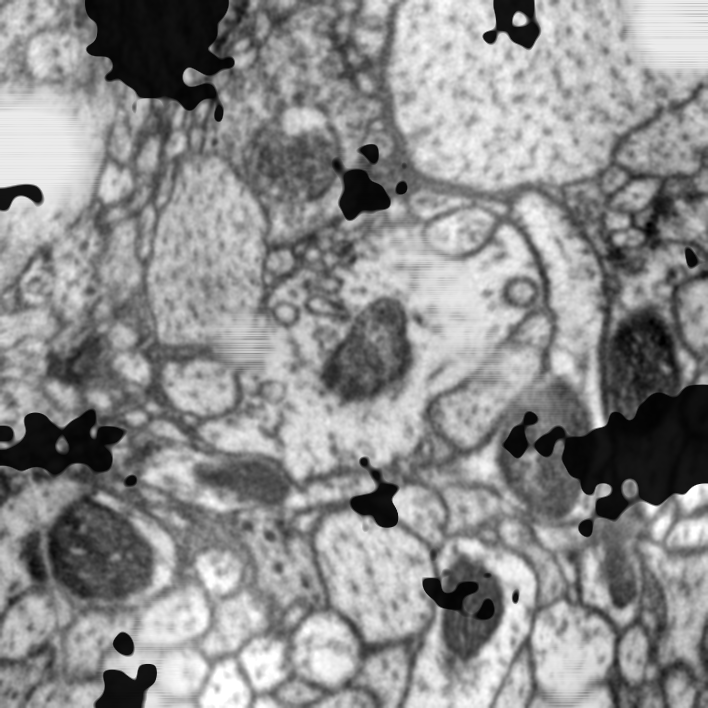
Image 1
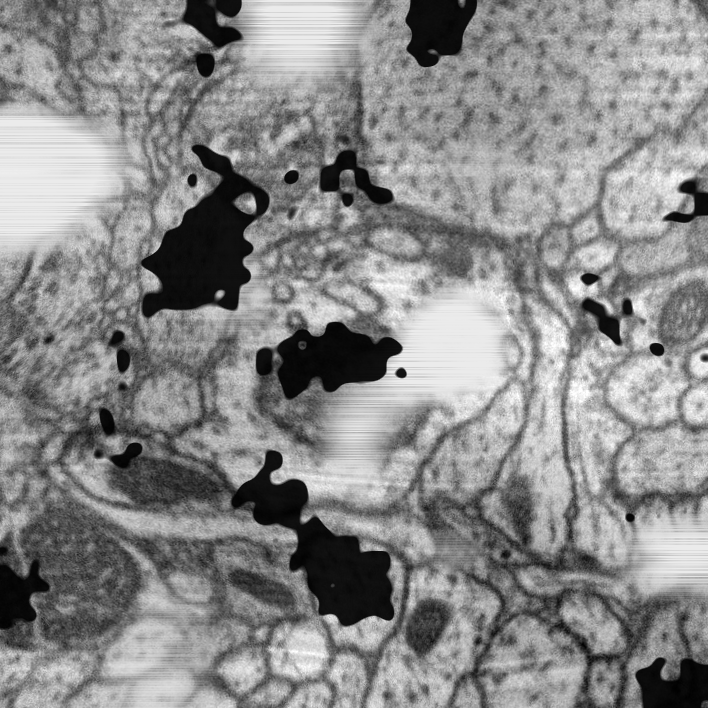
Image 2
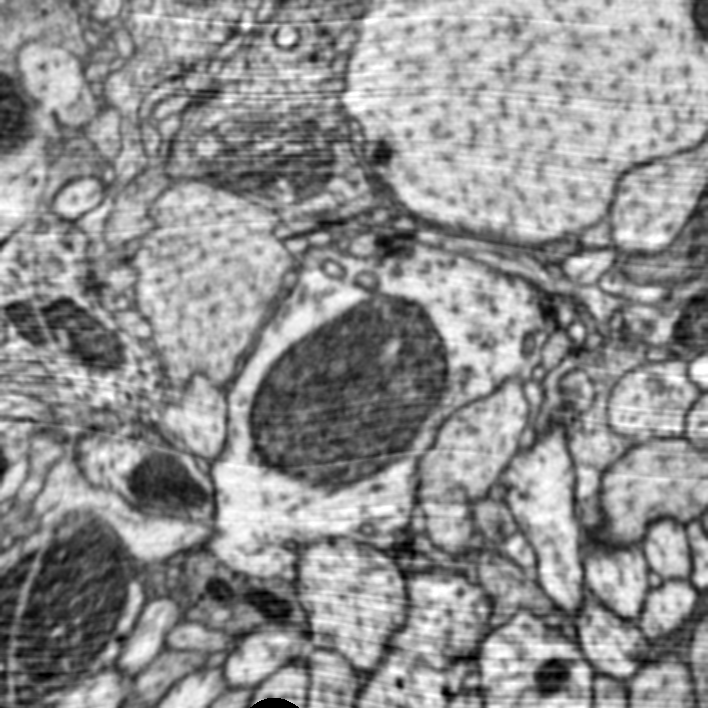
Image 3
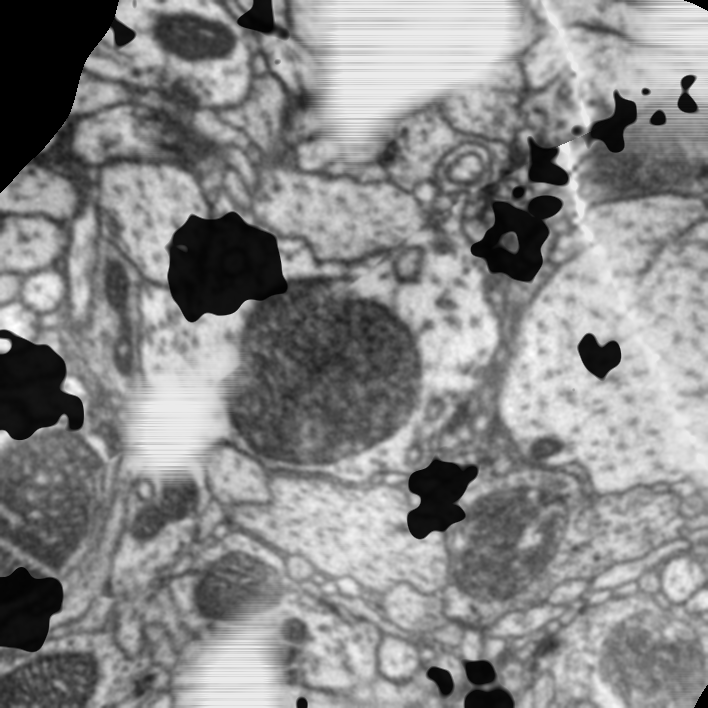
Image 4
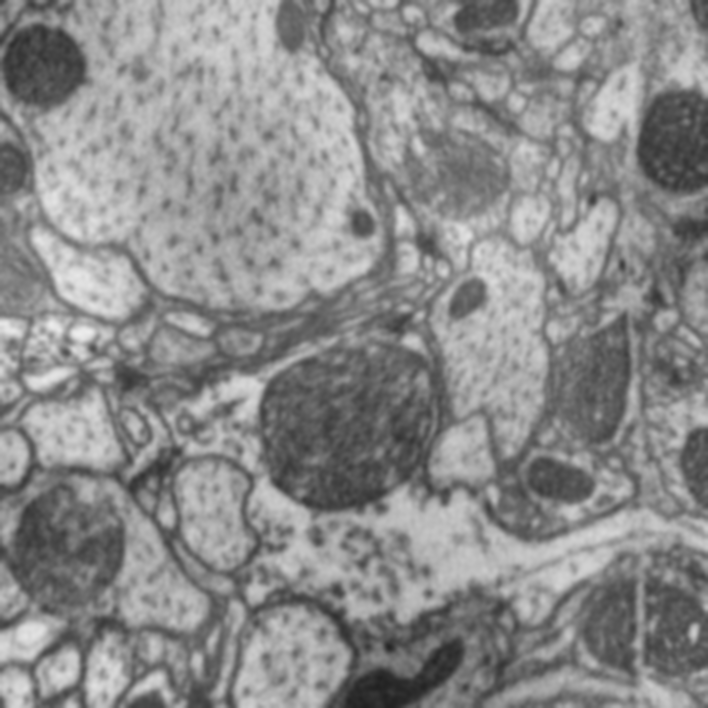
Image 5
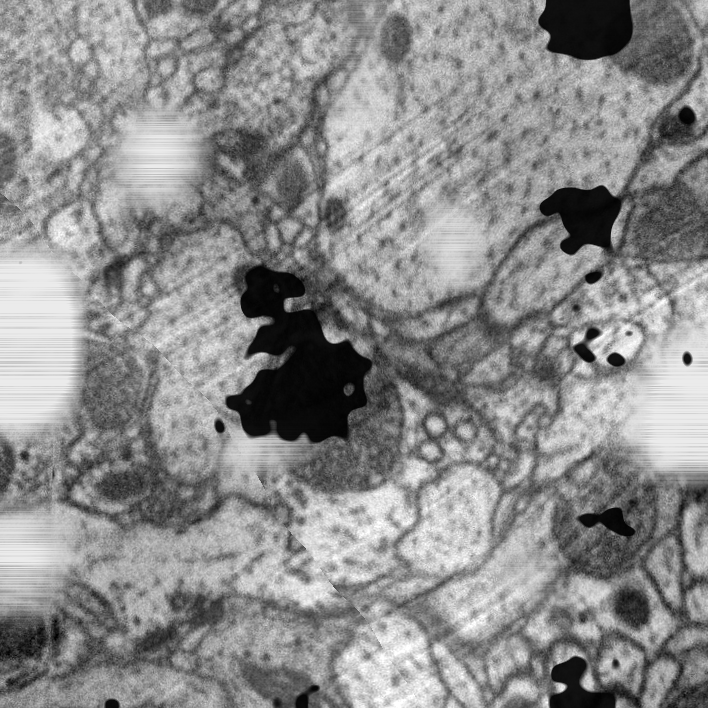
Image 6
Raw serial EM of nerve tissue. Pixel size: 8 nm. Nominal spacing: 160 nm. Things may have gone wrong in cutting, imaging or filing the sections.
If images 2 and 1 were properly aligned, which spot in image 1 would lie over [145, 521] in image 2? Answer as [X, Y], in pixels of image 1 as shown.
[176, 516]

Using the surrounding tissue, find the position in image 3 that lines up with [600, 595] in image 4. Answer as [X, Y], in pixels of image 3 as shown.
[228, 46]

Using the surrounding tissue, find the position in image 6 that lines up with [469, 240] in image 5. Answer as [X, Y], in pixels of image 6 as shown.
[249, 220]

